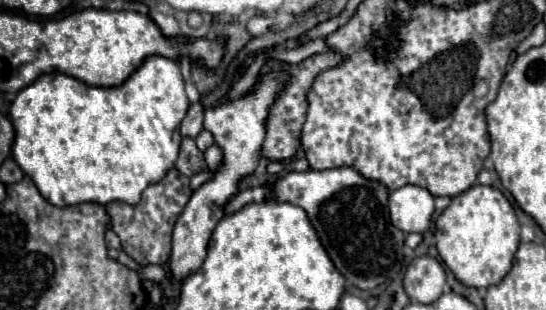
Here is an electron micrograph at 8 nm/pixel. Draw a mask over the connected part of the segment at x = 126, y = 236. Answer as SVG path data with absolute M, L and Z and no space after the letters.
M170 170L166 174L166 184L150 184L142 200L136 206L124 204L124 202L112 202L106 206L106 212L112 218L112 230L118 234L122 242L122 250L134 258L138 264L148 266L148 264L166 264L170 260L170 240L172 240L172 230L174 224L184 210L186 202L192 196L190 184L186 184L188 178L182 176L176 170Z

